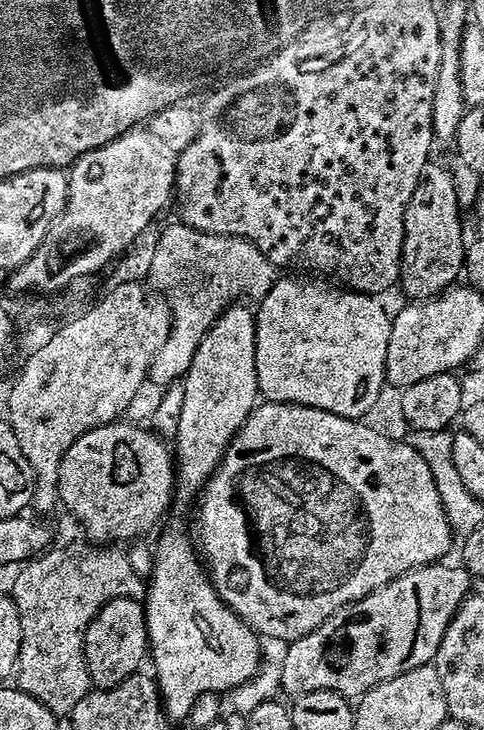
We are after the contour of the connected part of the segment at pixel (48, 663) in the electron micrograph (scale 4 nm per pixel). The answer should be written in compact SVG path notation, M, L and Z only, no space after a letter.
M103 547L64 548L61 552L49 550L39 558L32 558L19 569L16 589L10 592L20 612L24 627L24 654L18 669L18 684L23 691L34 697L57 714L70 714L78 704L93 691L92 675L88 673L88 659L85 656L85 641L92 621L112 600L143 601L146 596L145 581L140 581L132 564L120 552L103 552Z

